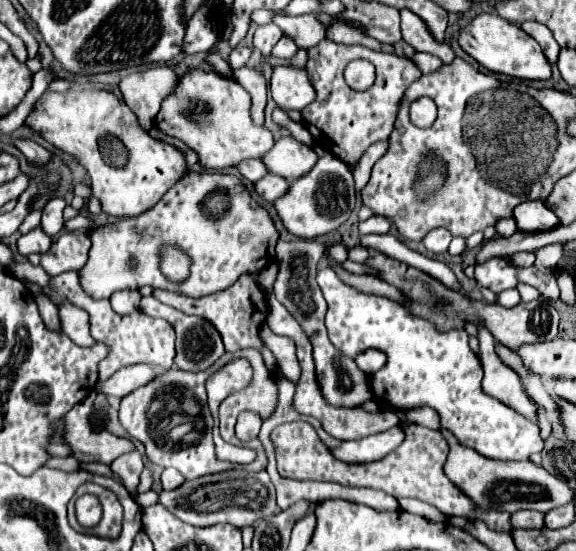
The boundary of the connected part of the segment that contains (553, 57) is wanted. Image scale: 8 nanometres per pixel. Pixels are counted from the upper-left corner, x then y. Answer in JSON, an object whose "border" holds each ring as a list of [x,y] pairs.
{"border":[[[524,22],[520,28],[522,28],[526,34],[530,34],[530,36],[542,46],[542,50],[544,50],[548,62],[550,62],[550,64],[556,64],[560,46],[556,44],[552,32],[550,32],[544,24],[540,24],[540,22]]]}

